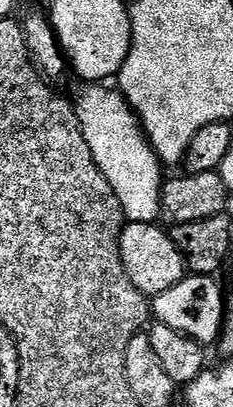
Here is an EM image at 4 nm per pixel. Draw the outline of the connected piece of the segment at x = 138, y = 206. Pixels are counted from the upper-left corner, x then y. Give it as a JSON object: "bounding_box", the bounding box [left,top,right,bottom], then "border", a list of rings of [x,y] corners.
{"bounding_box":[77,85,165,223],"border":[[[91,85],[77,99],[79,130],[83,132],[93,153],[93,161],[100,173],[115,190],[117,201],[123,210],[124,220],[133,223],[155,223],[160,216],[160,188],[165,182],[164,168],[155,150],[147,142],[147,136],[138,115],[131,110],[127,100],[118,90],[110,91],[107,85]]]}

